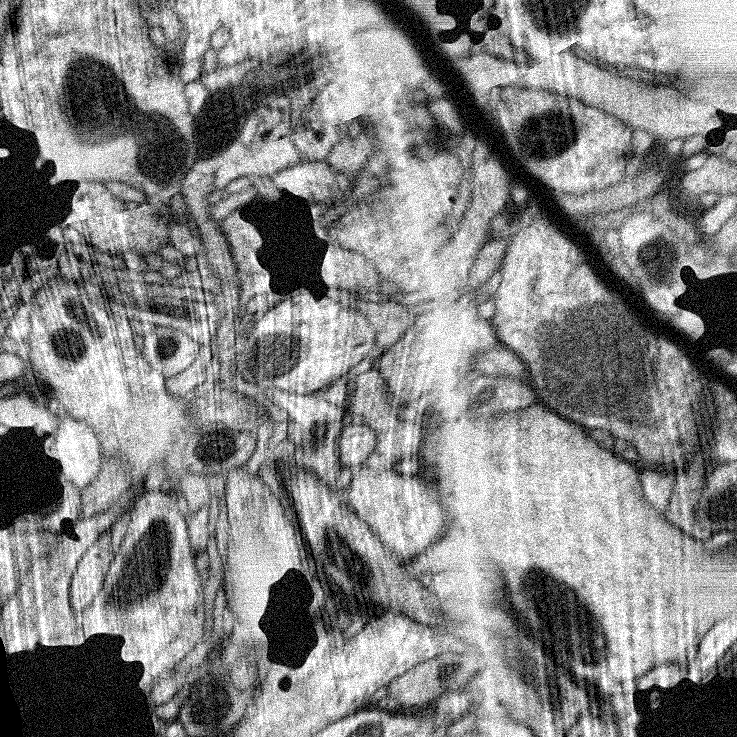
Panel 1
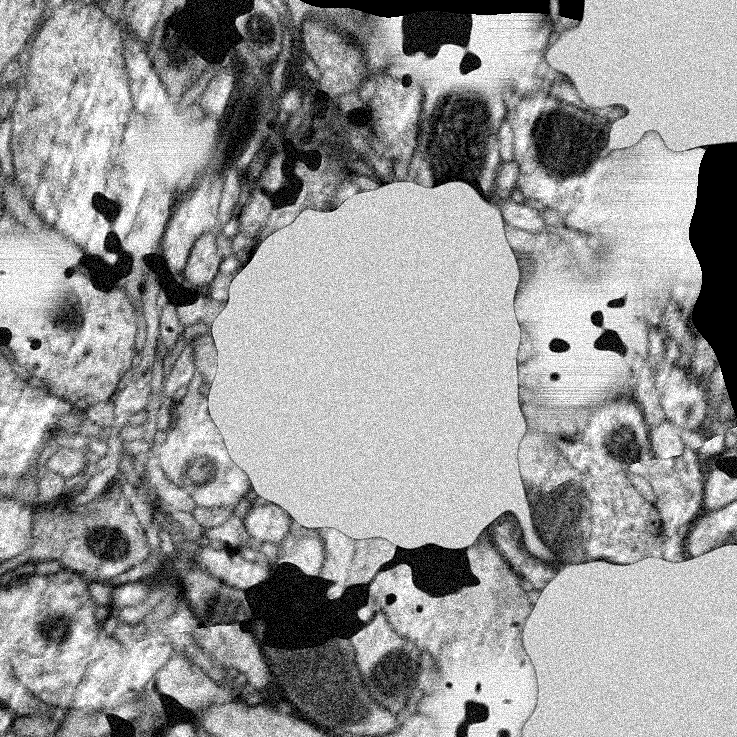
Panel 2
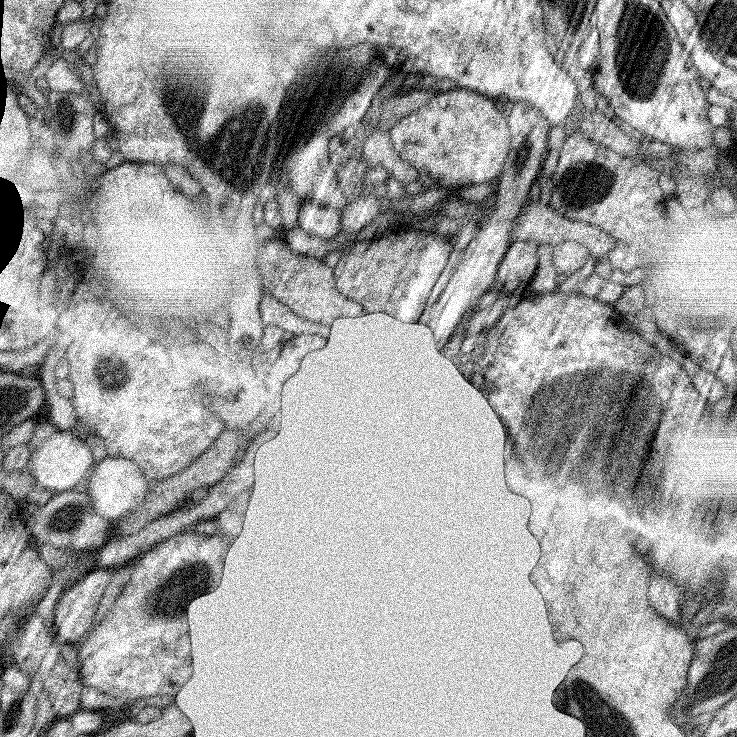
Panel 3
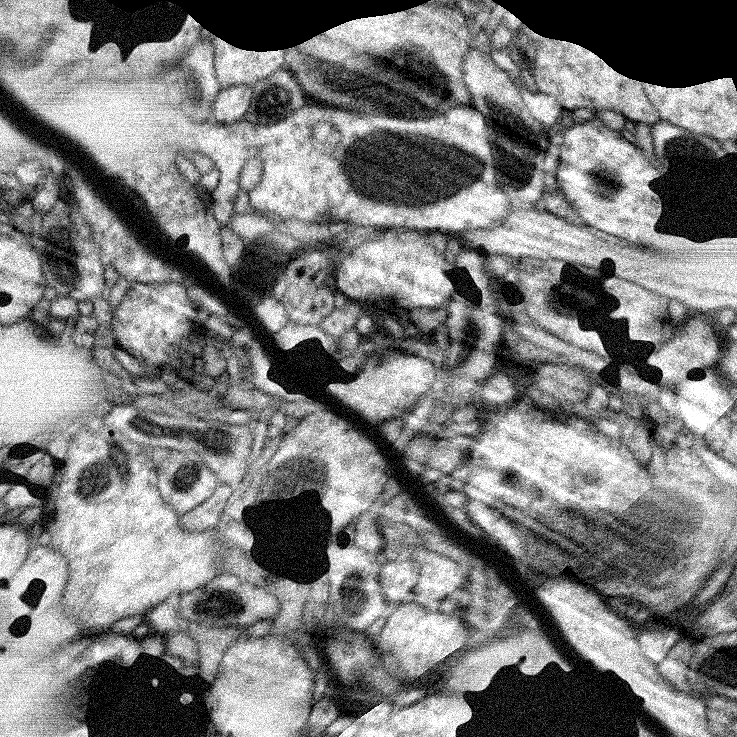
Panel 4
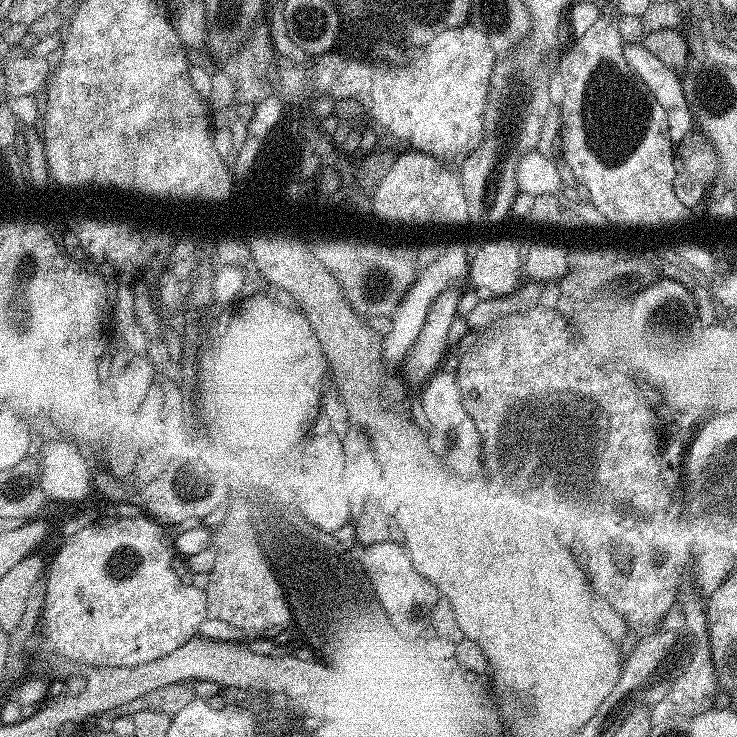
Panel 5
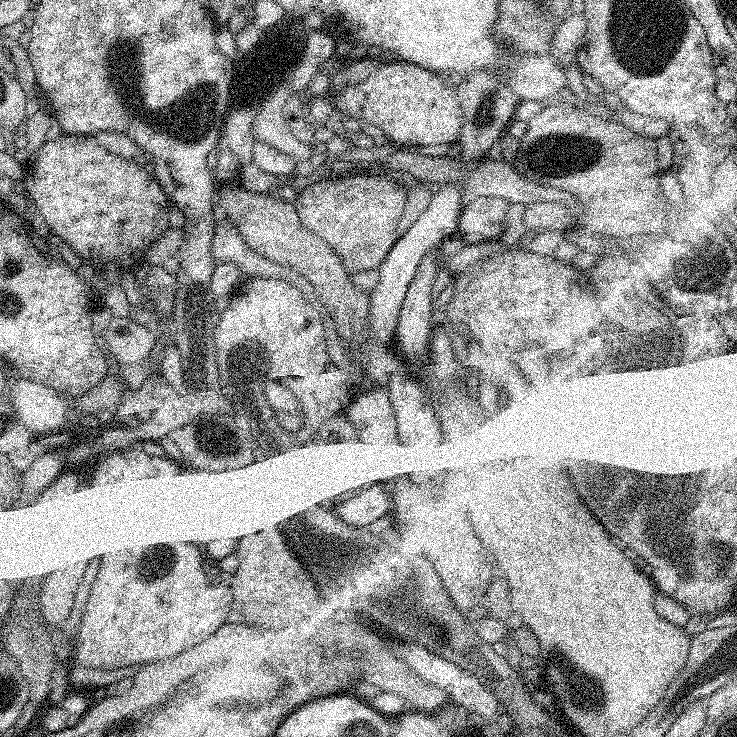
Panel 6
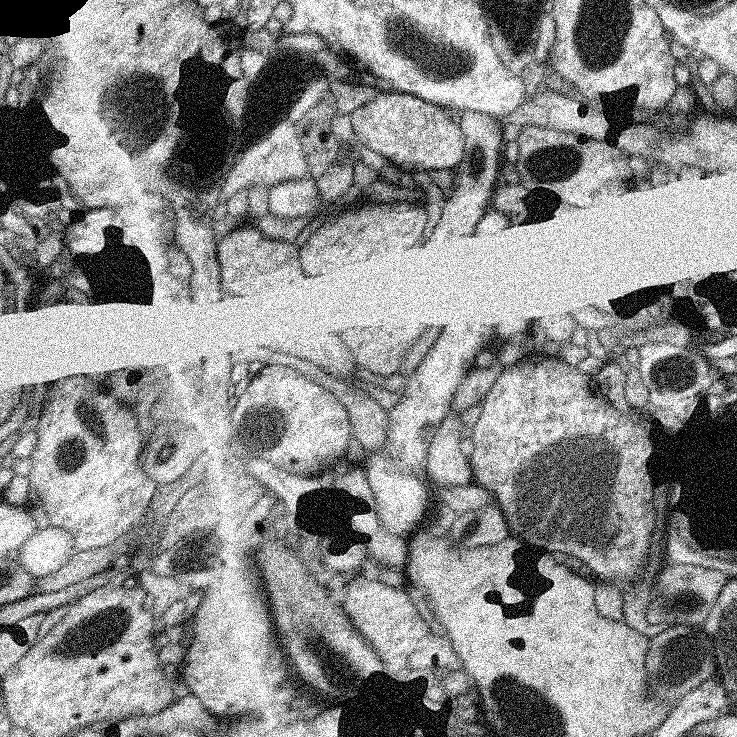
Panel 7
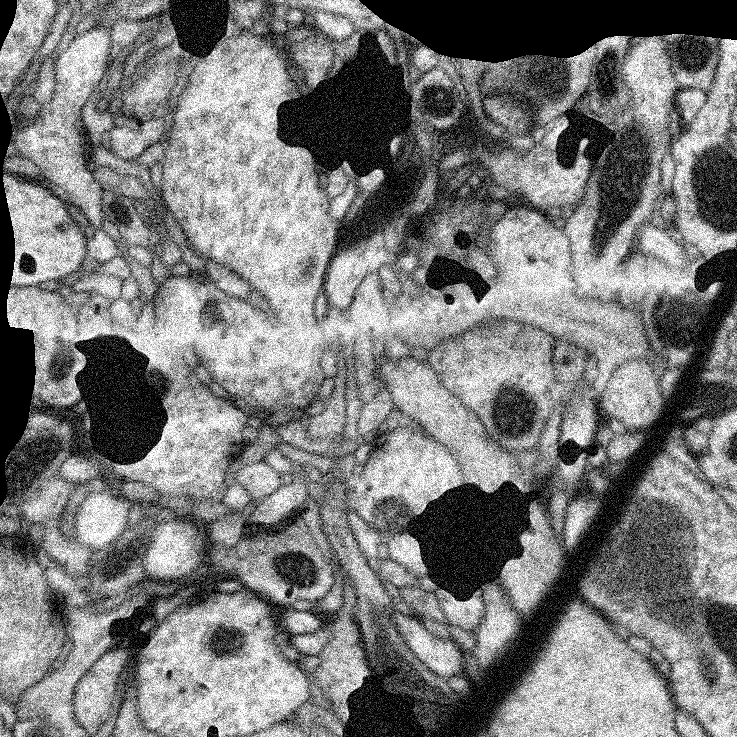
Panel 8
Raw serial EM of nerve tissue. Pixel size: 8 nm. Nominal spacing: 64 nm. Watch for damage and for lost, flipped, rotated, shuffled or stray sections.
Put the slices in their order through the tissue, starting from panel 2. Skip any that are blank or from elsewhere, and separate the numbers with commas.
2, 8, 5, 6, 3, 7, 1, 4

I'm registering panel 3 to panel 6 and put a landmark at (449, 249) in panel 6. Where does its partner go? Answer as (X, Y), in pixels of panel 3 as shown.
(487, 304)

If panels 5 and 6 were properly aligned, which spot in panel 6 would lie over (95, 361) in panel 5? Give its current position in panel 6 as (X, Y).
(86, 327)

